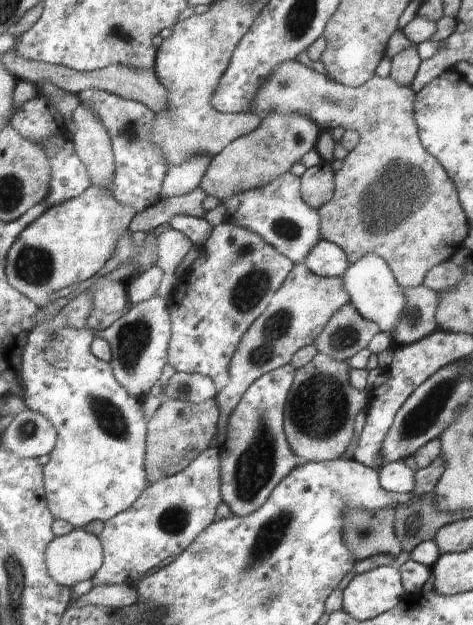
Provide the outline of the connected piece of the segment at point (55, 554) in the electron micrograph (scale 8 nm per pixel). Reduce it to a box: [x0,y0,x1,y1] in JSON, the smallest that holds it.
[47,528,105,589]

